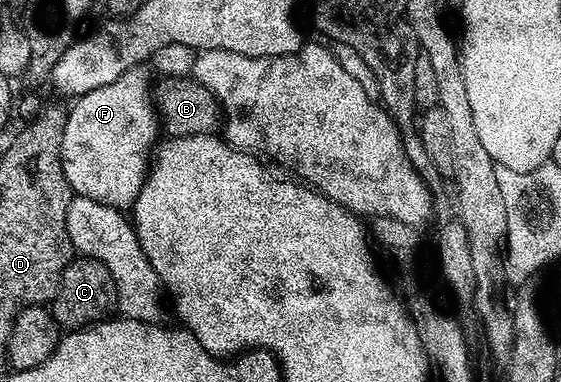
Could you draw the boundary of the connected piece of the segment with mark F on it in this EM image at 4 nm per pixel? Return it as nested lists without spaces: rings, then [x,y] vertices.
[[[141,70],[126,71],[111,84],[92,89],[88,94],[75,98],[72,103],[74,108],[69,108],[64,127],[64,166],[65,169],[76,171],[76,183],[69,183],[69,190],[84,198],[95,199],[105,206],[119,209],[129,208],[140,193],[148,174],[152,152],[159,142],[160,116],[153,104],[146,106],[148,99],[145,93],[148,87],[145,77],[139,71]]]

